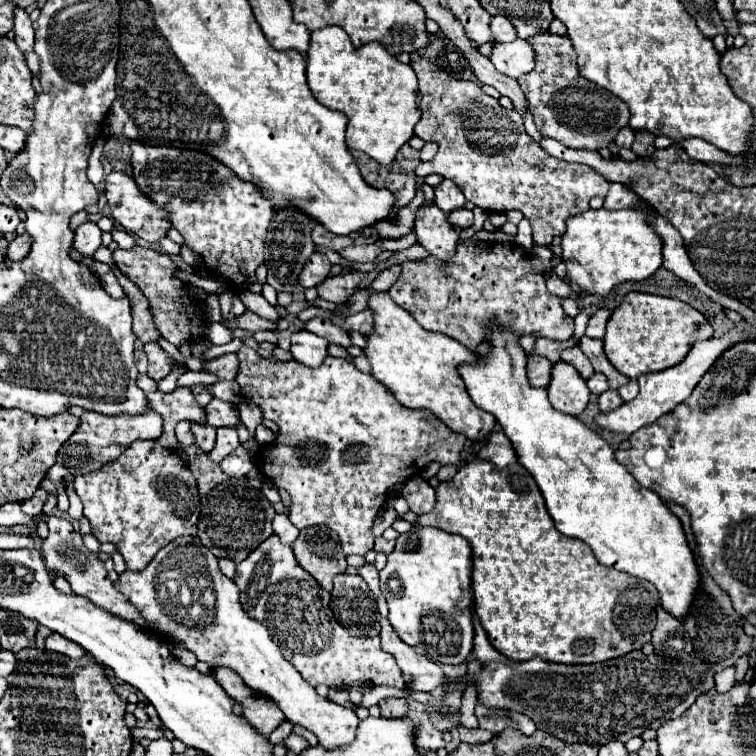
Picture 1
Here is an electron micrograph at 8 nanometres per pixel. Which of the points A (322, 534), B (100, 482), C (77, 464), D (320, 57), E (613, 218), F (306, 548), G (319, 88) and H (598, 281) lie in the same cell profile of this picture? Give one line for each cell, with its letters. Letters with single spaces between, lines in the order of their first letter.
A F
B
C
D G
E H

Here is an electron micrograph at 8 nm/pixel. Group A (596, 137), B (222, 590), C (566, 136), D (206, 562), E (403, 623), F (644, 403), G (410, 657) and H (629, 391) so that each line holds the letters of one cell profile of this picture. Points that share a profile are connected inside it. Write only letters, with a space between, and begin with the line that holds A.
A C
B D
E
F
G
H

